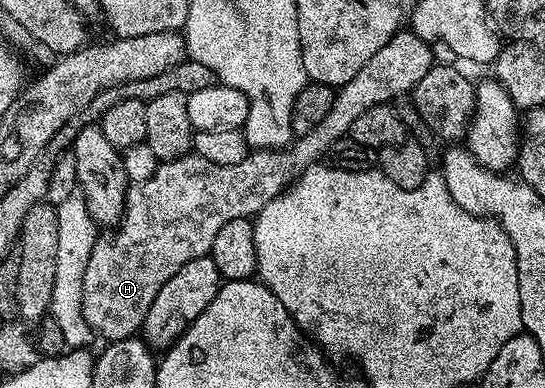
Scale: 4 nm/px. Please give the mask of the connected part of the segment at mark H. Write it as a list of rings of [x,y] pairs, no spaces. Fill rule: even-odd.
[[[412,31],[397,32],[390,41],[383,43],[383,47],[379,47],[379,51],[375,51],[375,55],[371,55],[371,59],[367,59],[367,63],[363,63],[363,71],[359,71],[359,75],[355,75],[355,79],[351,79],[346,85],[340,86],[340,88],[336,90],[333,102],[331,103],[331,111],[327,111],[327,119],[323,119],[323,123],[315,126],[310,133],[300,134],[288,147],[258,149],[250,152],[249,157],[243,159],[243,163],[235,163],[231,167],[223,167],[219,163],[211,163],[211,159],[203,159],[196,155],[174,157],[172,161],[161,161],[149,179],[134,184],[132,188],[128,190],[125,201],[125,211],[119,224],[110,232],[114,233],[111,234],[110,237],[105,237],[105,235],[98,236],[97,242],[94,244],[94,249],[91,251],[90,258],[87,261],[86,273],[83,275],[82,317],[93,329],[94,334],[96,334],[98,338],[105,337],[104,340],[106,342],[122,341],[124,337],[134,336],[134,334],[144,326],[147,311],[151,307],[151,303],[155,303],[155,295],[159,295],[159,287],[163,287],[163,283],[167,283],[167,279],[171,279],[171,275],[175,275],[180,271],[188,261],[210,256],[213,252],[215,235],[219,235],[219,227],[223,227],[223,223],[231,223],[231,219],[239,219],[240,217],[252,218],[260,209],[267,207],[267,203],[271,203],[273,197],[277,197],[285,192],[290,185],[294,184],[295,178],[300,175],[308,165],[320,162],[322,158],[328,154],[332,145],[342,140],[342,138],[348,134],[351,123],[355,123],[355,119],[359,119],[359,115],[363,115],[363,111],[367,111],[367,107],[388,105],[401,99],[396,99],[396,97],[401,97],[404,93],[405,96],[412,94],[413,88],[419,83],[419,79],[423,79],[423,75],[427,75],[427,71],[435,63],[433,49],[434,46],[430,44],[430,42],[424,41],[418,33]]]

